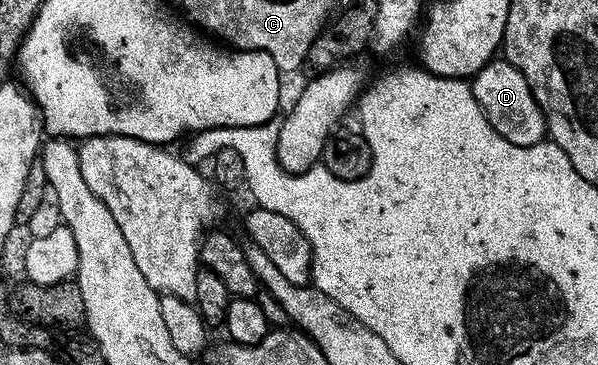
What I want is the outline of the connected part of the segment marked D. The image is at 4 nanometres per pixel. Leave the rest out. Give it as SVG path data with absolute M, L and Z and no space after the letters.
M502 58L490 60L470 81L470 86L480 110L485 113L487 122L497 134L501 134L505 140L513 142L519 148L533 148L544 143L547 119L543 116L541 106L537 106L537 98L533 98L529 82L525 82L517 66Z

